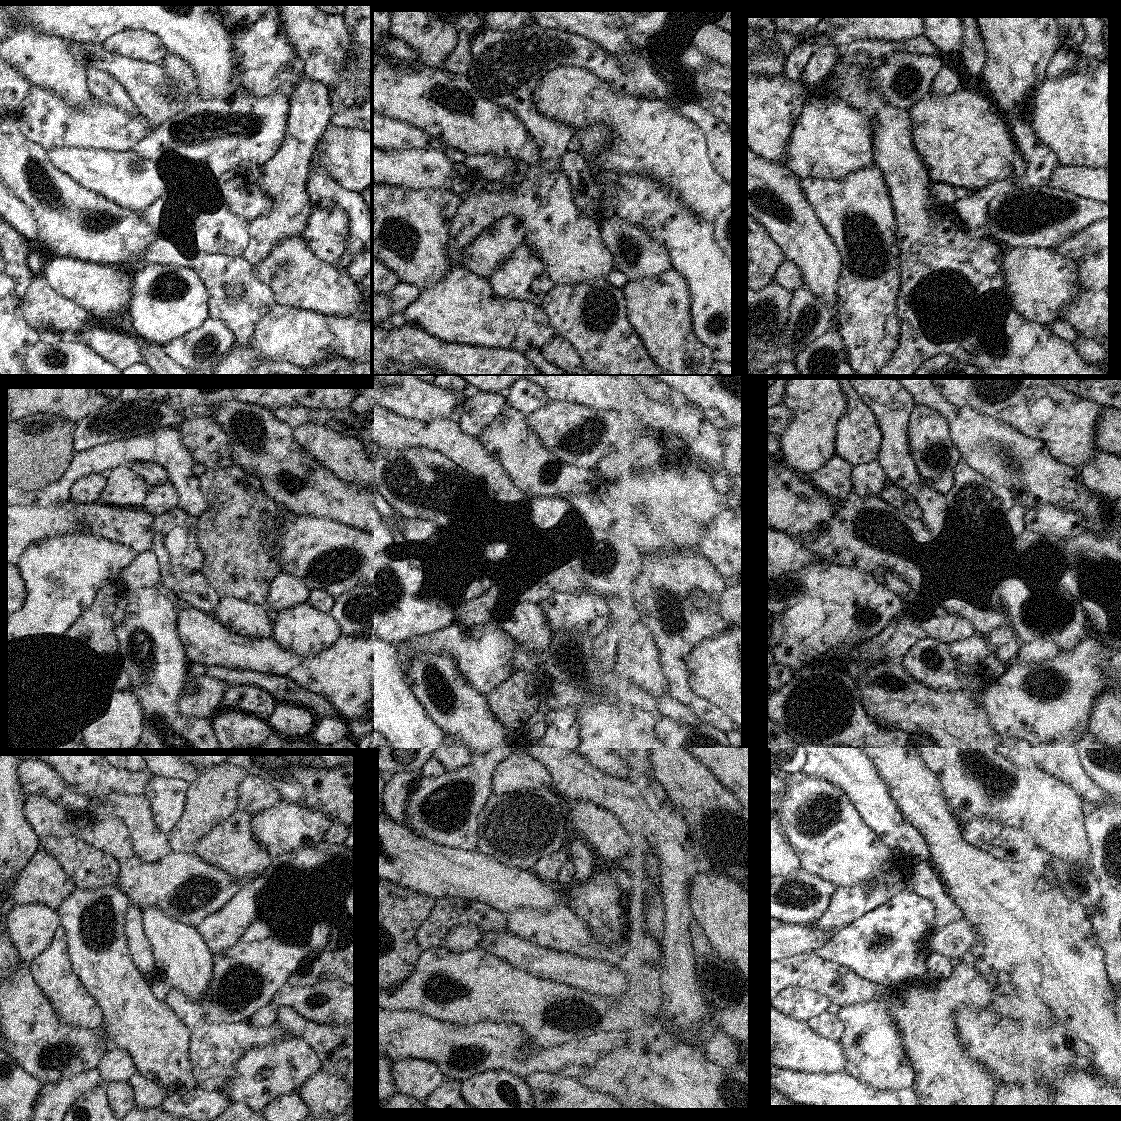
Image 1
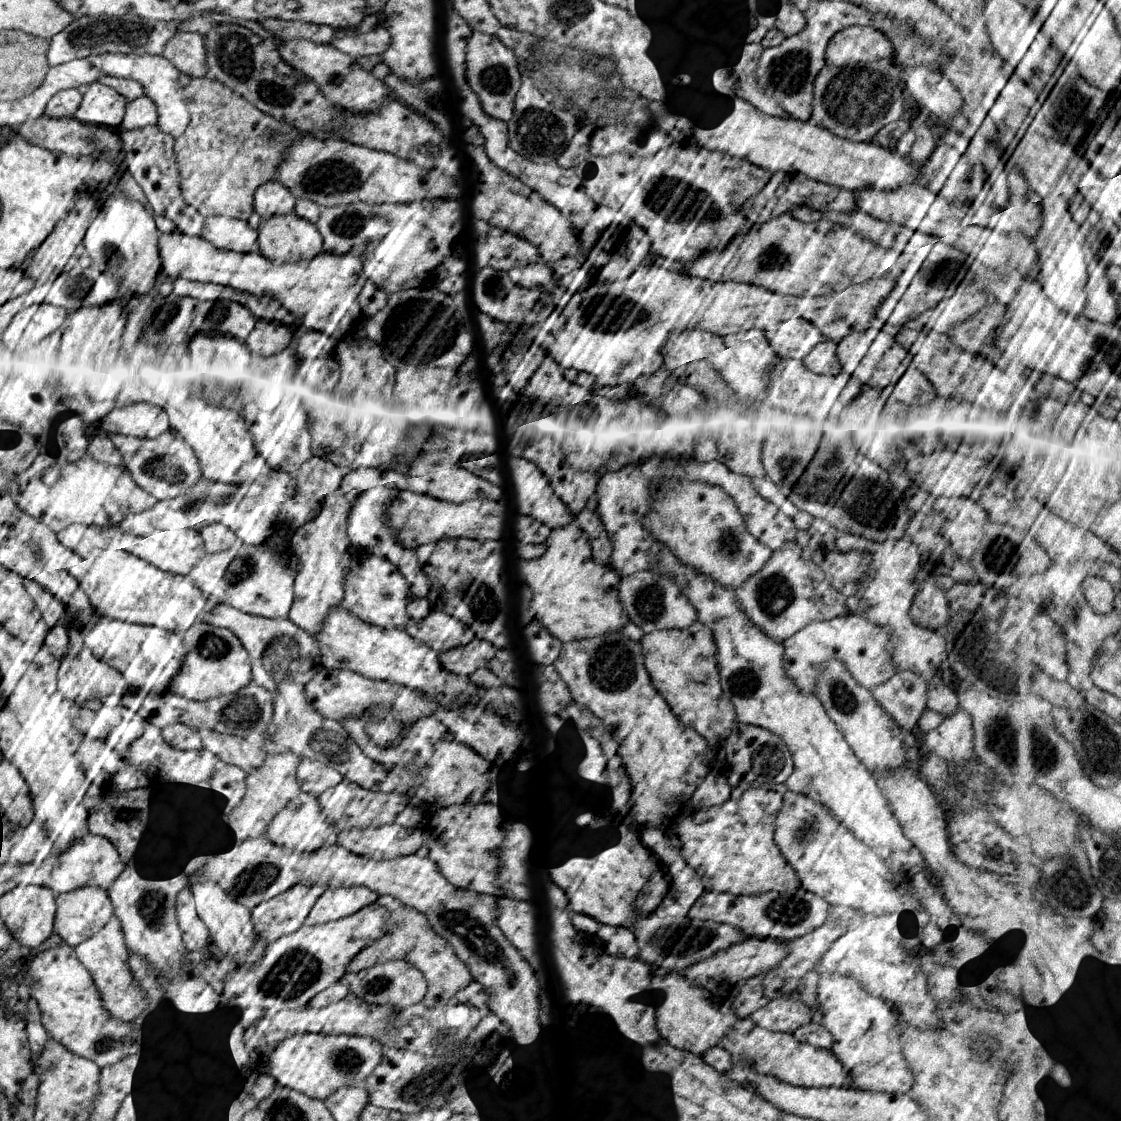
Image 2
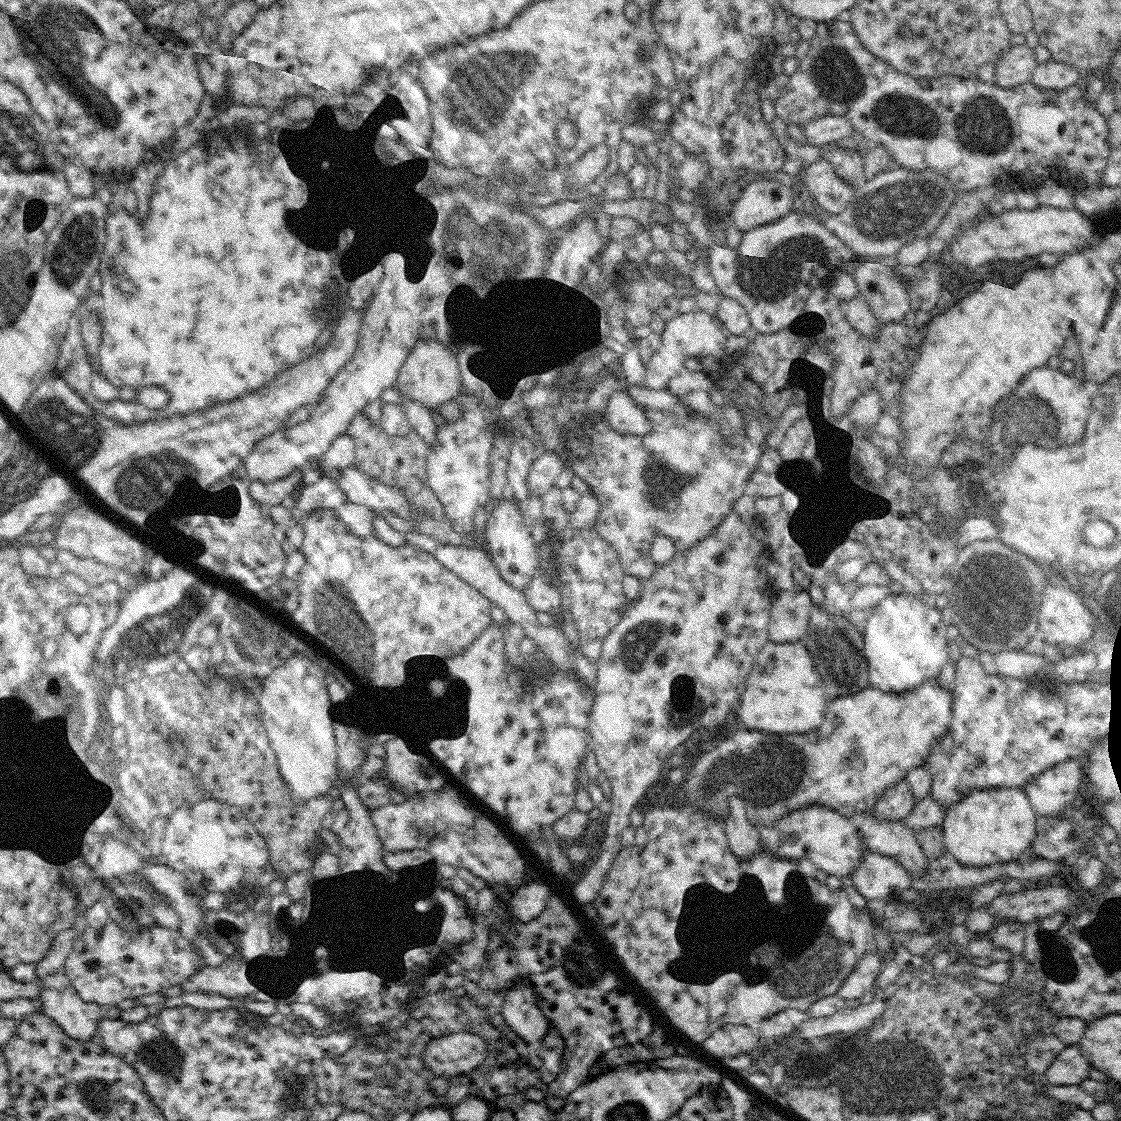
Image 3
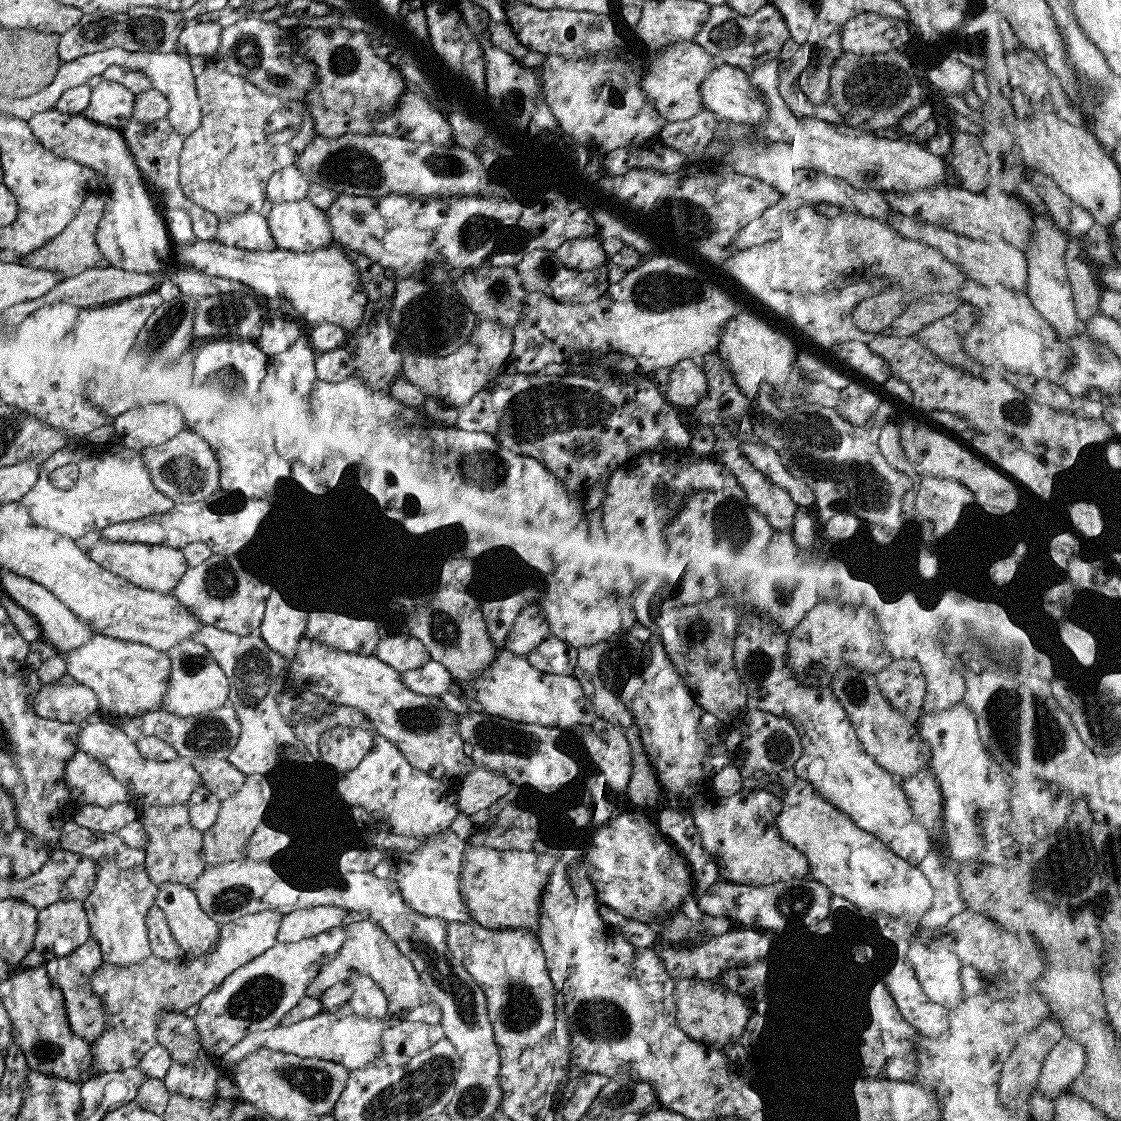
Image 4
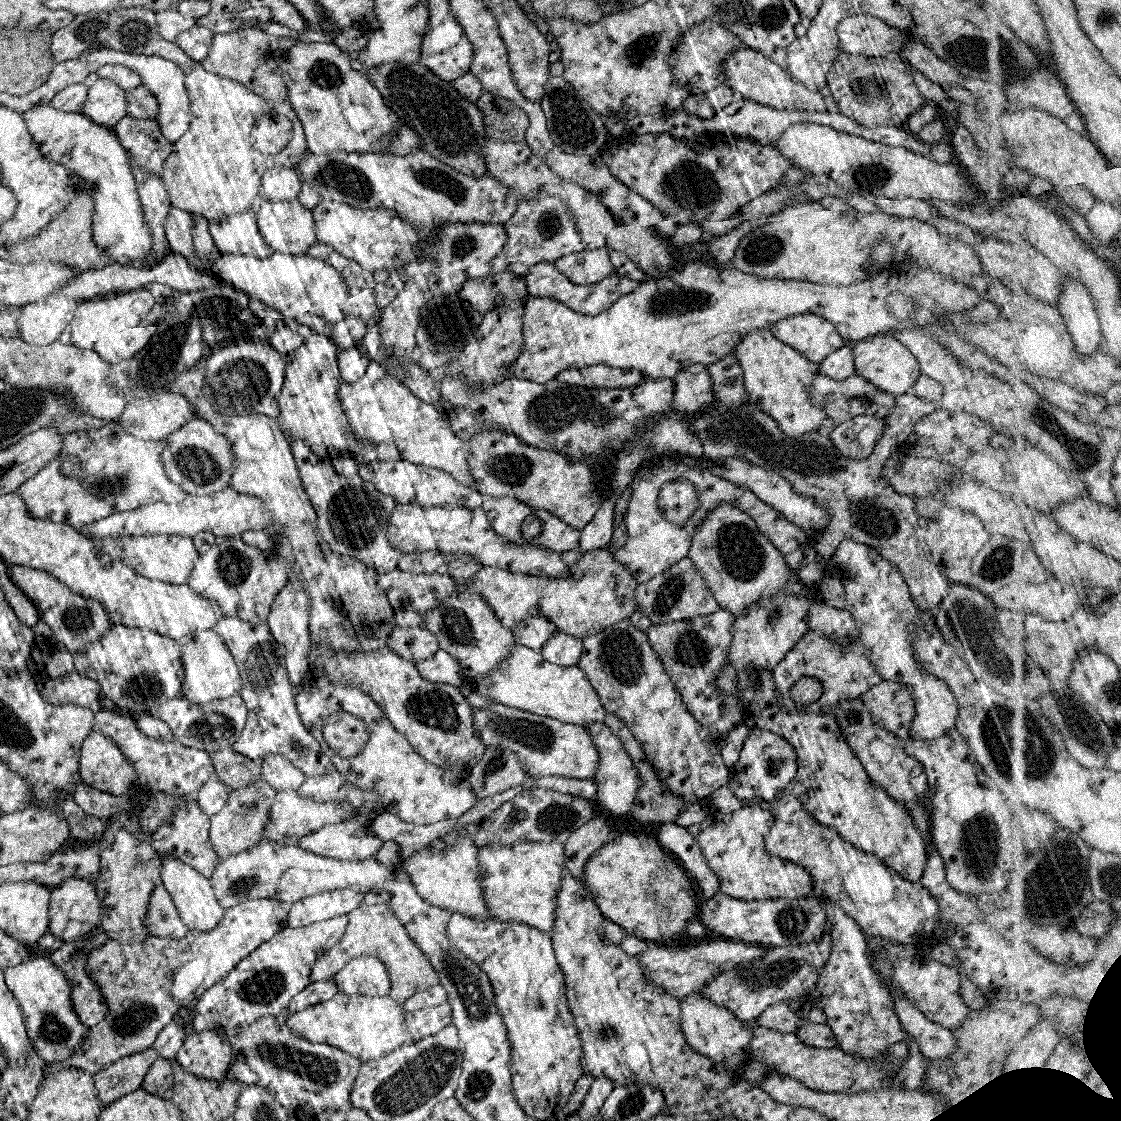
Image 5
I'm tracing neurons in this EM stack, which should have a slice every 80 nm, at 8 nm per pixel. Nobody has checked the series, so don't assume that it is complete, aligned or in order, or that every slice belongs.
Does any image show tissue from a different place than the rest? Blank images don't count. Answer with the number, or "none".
3

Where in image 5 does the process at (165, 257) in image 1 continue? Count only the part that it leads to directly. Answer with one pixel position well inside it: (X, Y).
(271, 728)

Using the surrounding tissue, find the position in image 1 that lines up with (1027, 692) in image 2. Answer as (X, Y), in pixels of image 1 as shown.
(628, 699)

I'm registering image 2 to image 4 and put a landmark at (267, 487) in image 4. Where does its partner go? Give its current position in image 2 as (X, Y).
(257, 485)

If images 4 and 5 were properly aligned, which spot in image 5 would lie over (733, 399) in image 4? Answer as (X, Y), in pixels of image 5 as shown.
(741, 407)

